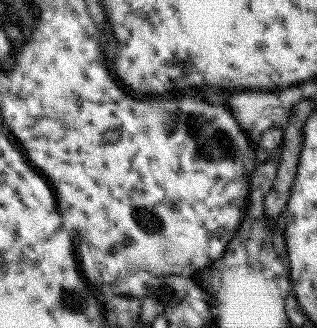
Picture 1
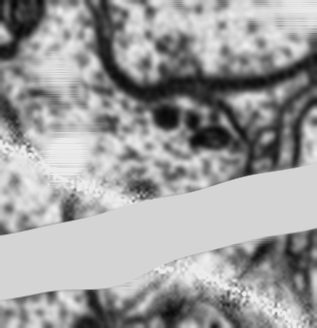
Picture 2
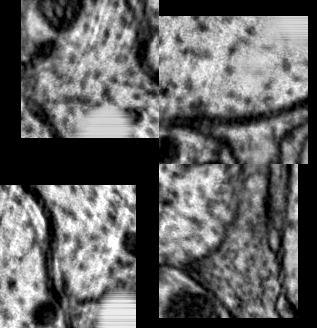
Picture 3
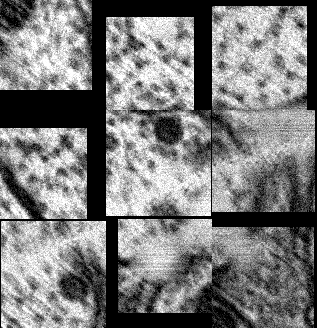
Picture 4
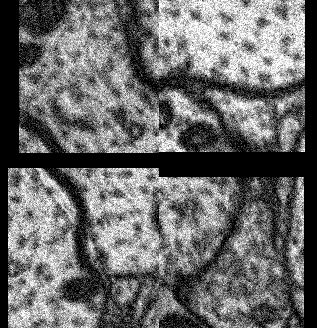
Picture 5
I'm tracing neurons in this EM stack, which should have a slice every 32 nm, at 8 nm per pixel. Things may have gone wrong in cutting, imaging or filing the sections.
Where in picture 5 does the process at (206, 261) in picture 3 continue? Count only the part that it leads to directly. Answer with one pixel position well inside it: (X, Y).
(245, 275)

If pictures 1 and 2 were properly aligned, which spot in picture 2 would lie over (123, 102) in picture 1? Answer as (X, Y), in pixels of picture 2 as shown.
(117, 93)

